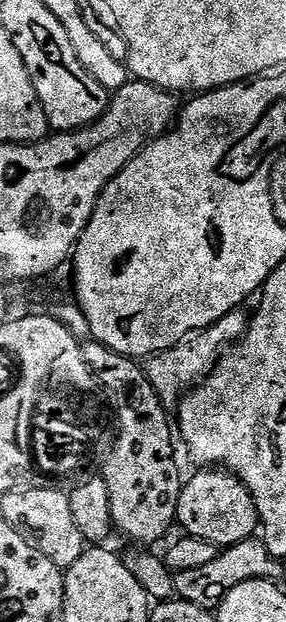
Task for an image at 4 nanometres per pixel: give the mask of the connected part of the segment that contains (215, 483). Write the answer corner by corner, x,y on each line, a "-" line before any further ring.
199,469
191,480
184,482
175,517
187,535
209,541
216,549
226,549
252,538
260,526
255,498
239,478
222,469

